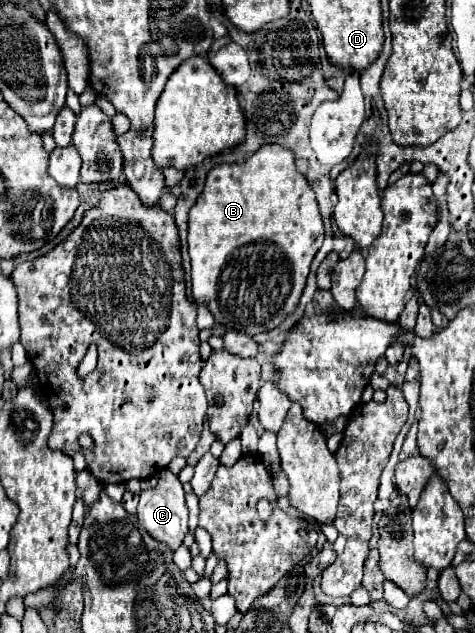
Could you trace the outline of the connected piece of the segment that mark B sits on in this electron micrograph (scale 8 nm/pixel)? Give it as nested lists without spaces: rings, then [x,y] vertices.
[[[267,144],[267,146],[261,146],[249,160],[245,160],[241,164],[215,166],[205,180],[205,188],[203,188],[201,196],[197,198],[197,204],[189,212],[189,238],[187,238],[187,242],[189,242],[189,256],[191,256],[191,294],[193,294],[193,300],[197,304],[205,304],[211,310],[211,314],[215,316],[217,324],[225,326],[227,330],[245,332],[249,336],[277,328],[297,308],[299,298],[301,298],[303,288],[305,288],[307,274],[309,274],[309,264],[323,244],[323,222],[321,222],[321,214],[317,208],[317,200],[315,200],[315,194],[313,194],[311,186],[307,184],[305,176],[297,172],[293,152],[279,146],[279,144]]]

